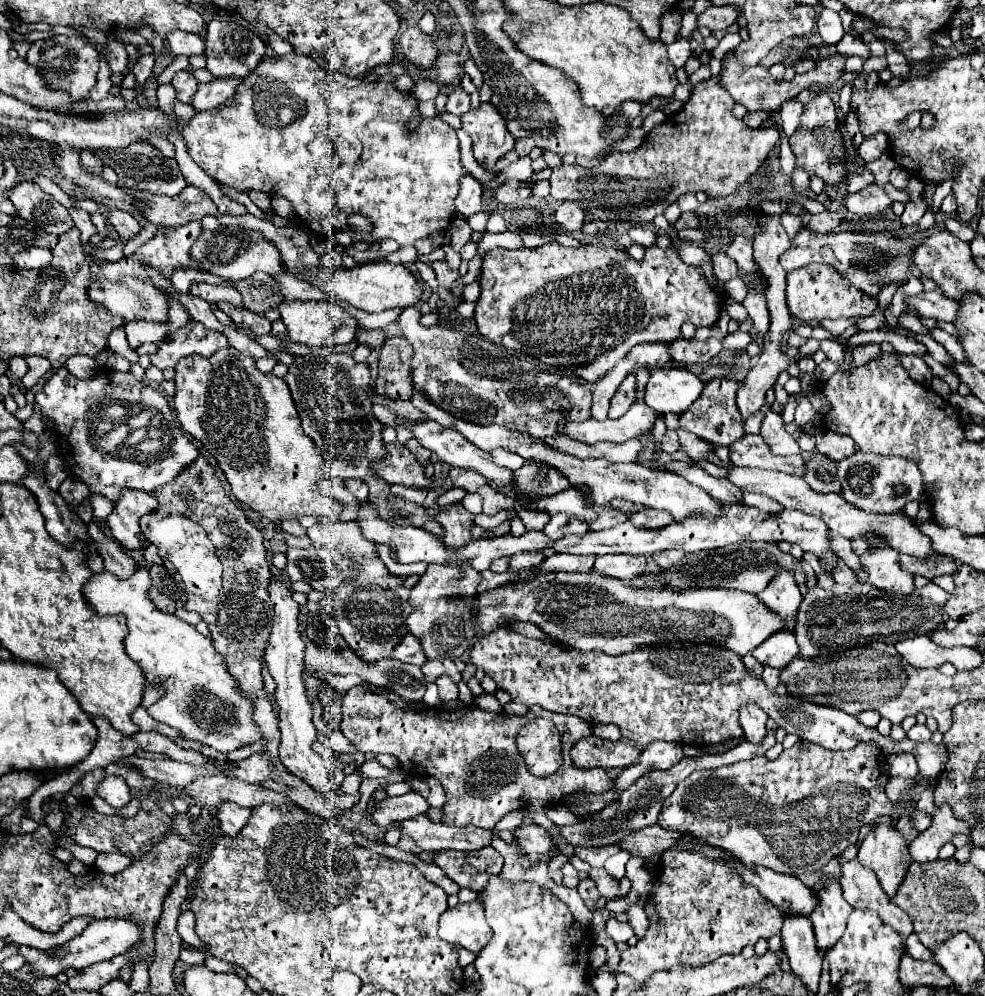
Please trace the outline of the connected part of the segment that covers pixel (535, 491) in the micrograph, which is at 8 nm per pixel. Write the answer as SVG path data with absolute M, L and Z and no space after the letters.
M526 460L522 468L514 470L512 480L514 480L516 492L524 498L526 494L546 498L570 488L568 478L560 470L554 470L552 466L544 462L534 462L534 460Z

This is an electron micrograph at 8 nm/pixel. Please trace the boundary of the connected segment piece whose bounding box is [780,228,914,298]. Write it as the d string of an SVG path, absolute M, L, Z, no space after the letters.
M802 228L792 240L792 246L780 256L780 266L788 272L810 262L828 264L838 274L842 274L852 286L876 298L888 280L906 280L906 272L910 272L910 266L914 266L912 256L914 252L906 244L906 240L898 240L888 232L884 234L872 234L872 232L816 234Z

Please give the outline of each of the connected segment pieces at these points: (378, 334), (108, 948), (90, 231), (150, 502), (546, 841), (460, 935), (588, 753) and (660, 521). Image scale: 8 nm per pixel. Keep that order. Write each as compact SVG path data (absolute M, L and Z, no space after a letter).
M358 328L356 338L360 340L360 344L368 344L368 346L372 346L374 352L378 352L382 342L384 342L384 332L382 330L364 330L364 328Z
M108 918L106 922L92 922L88 924L88 928L78 934L76 938L68 940L62 946L56 946L52 950L38 950L32 946L20 946L20 955L24 956L26 964L30 964L34 978L46 978L46 976L56 976L60 972L64 972L66 968L74 968L74 970L82 970L90 964L96 962L104 962L110 960L118 954L128 952L140 938L140 926L136 922L130 920L116 920L116 918Z
M68 208L68 212L70 212L72 220L76 222L76 228L82 232L82 242L88 242L96 234L94 224L90 222L90 214L80 208Z
M126 490L106 524L112 536L128 550L144 550L140 518L158 510L158 500L152 494L138 494L138 490Z
M538 824L518 826L514 830L514 840L526 850L526 854L530 854L530 858L534 858L534 862L538 858L542 858L546 854L546 850L550 850L550 846L554 844L550 834Z
M474 900L448 908L440 918L438 934L442 940L478 954L490 940L492 928L486 924L480 902Z
M596 736L582 738L574 748L572 748L572 758L576 766L582 768L626 768L630 764L636 764L638 756L642 750L626 744L626 742L606 742Z
M644 508L644 510L640 510L640 512L630 514L630 520L632 520L632 524L638 526L638 528L650 528L650 530L656 530L656 528L668 526L674 518L672 518L672 514L666 512L666 510Z

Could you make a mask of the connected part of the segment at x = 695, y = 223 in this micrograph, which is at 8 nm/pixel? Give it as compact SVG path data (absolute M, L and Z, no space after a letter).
M684 214L684 216L680 216L678 220L676 220L676 224L674 224L674 228L676 230L682 230L682 228L698 228L700 226L700 220L696 218L696 214Z

